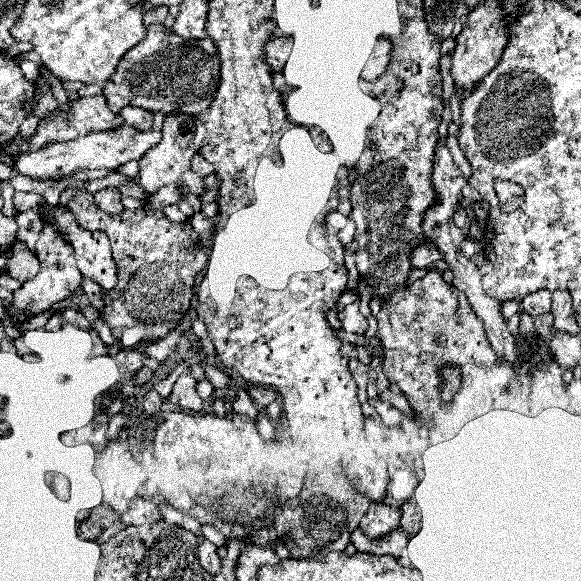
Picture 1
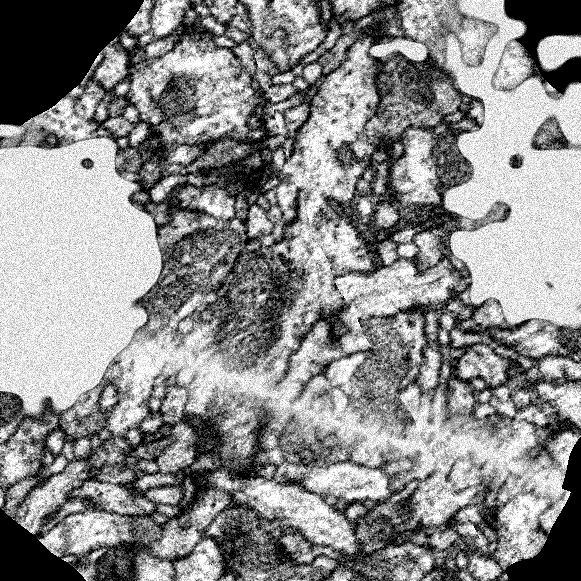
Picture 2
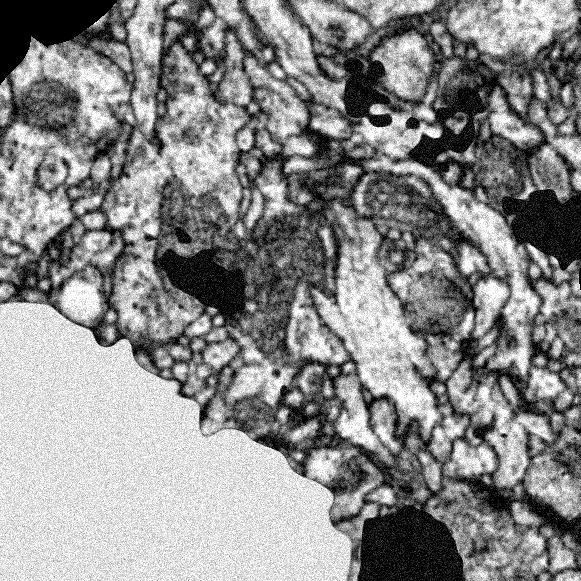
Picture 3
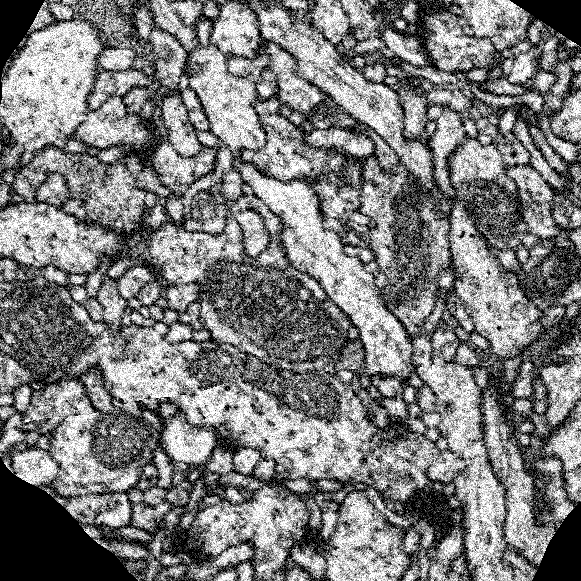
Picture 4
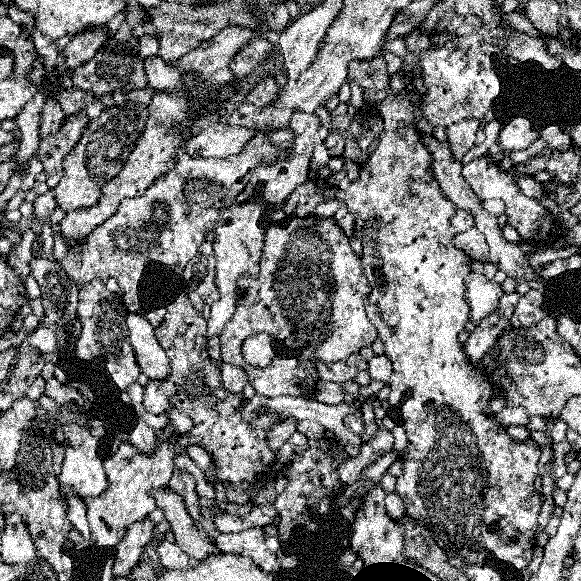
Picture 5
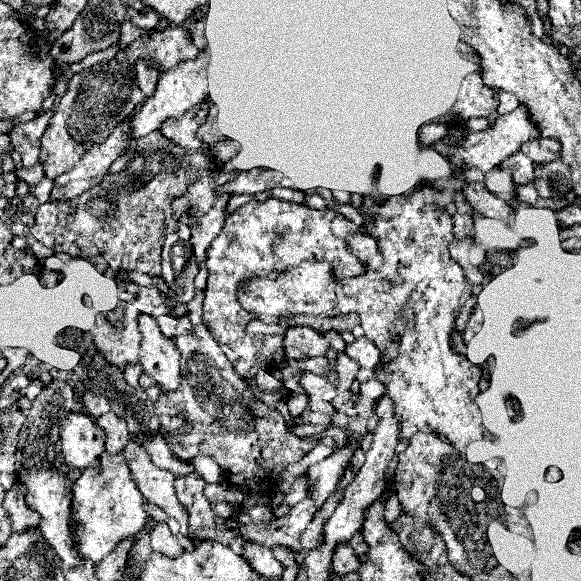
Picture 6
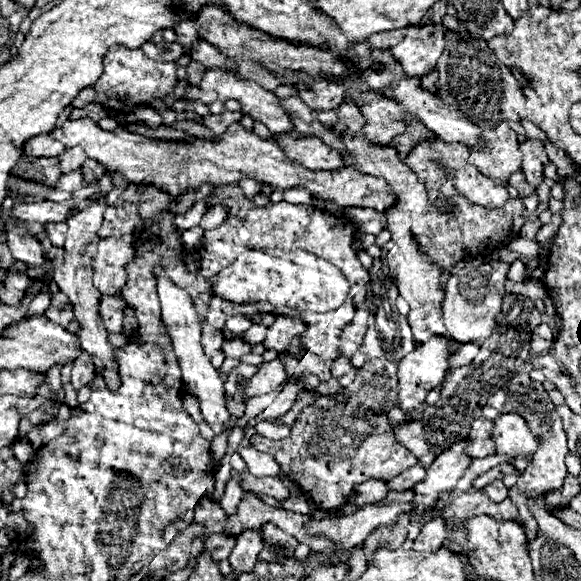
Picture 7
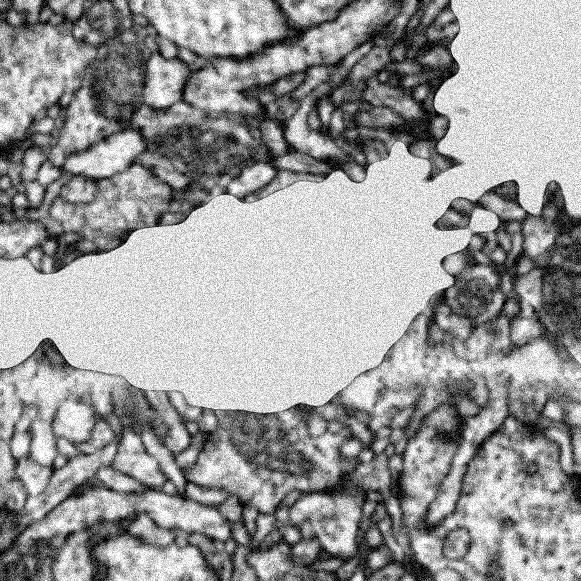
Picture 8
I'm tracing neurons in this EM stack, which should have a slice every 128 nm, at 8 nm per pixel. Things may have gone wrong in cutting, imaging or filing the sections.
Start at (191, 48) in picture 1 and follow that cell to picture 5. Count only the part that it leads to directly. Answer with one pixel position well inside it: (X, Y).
(51, 151)

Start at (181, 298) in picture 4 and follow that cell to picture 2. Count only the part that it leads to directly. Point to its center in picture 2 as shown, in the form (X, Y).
(287, 197)

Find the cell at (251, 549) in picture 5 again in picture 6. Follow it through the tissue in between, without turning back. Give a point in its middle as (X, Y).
(261, 560)

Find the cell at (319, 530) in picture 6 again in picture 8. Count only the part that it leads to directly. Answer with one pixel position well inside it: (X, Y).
(307, 552)

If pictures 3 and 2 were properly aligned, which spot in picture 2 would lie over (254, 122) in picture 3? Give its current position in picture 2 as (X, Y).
(150, 408)

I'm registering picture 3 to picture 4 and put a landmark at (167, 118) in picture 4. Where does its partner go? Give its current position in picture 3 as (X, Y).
(367, 461)

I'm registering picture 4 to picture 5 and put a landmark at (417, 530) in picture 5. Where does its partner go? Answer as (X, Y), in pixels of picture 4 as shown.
(15, 271)

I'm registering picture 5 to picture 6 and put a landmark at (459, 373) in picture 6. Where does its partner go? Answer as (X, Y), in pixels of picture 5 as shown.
(466, 365)

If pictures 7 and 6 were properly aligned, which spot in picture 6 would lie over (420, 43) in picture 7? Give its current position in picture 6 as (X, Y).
(156, 47)

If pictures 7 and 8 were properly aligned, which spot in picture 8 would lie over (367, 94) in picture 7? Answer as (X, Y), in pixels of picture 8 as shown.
(221, 115)

